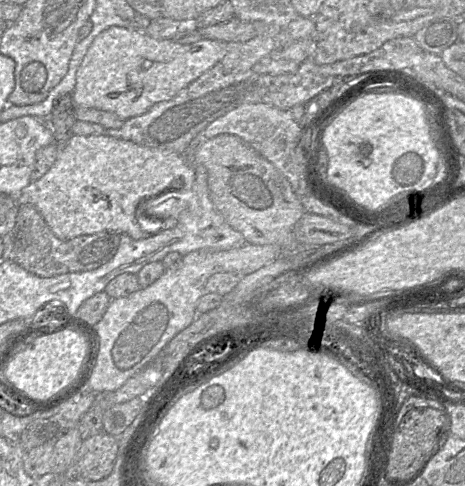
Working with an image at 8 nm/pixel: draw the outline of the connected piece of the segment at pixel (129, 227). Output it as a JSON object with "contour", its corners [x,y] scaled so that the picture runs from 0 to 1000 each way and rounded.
{"contour":[[[155,278],[140,294],[125,296],[123,325],[112,344],[86,368],[65,374],[47,389],[37,418],[75,424],[116,484],[131,494],[219,475],[271,479],[282,490],[301,494],[381,463],[383,451],[376,447],[391,434],[381,430],[357,451],[320,447],[308,434],[305,414],[353,397],[383,370],[391,372],[394,385],[372,395],[389,401],[394,393],[411,391],[419,370],[419,350],[404,337],[400,319],[305,300],[232,278]]]}

